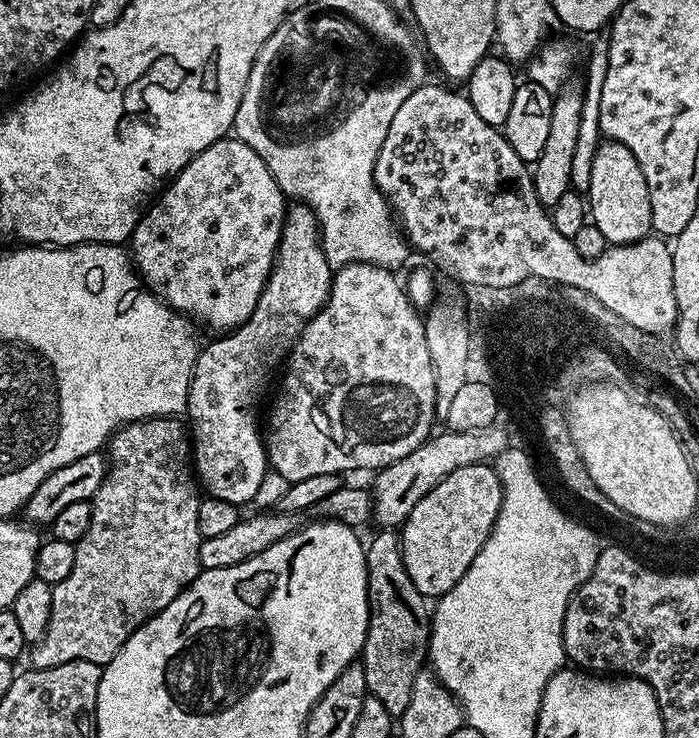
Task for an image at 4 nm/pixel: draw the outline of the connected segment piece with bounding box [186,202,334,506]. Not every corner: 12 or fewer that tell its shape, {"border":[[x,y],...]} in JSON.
{"border":[[287,209],[254,314],[204,344],[188,391],[207,495],[270,469],[256,399],[322,310],[320,221]]}

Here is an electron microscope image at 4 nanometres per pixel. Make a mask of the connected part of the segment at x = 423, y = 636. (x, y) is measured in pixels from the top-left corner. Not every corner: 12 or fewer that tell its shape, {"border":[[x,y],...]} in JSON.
{"border":[[400,538],[364,549],[368,695],[398,718],[432,633]]}

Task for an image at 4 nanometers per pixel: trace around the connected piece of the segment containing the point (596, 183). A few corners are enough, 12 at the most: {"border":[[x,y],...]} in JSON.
{"border":[[597,146],[586,203],[609,245],[652,232],[638,158]]}

